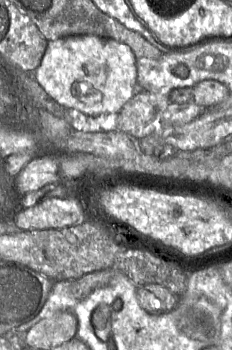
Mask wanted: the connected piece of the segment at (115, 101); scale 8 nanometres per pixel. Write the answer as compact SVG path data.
M96 35L67 36L48 41L34 78L58 104L88 116L117 115L136 94L136 57L129 46Z

